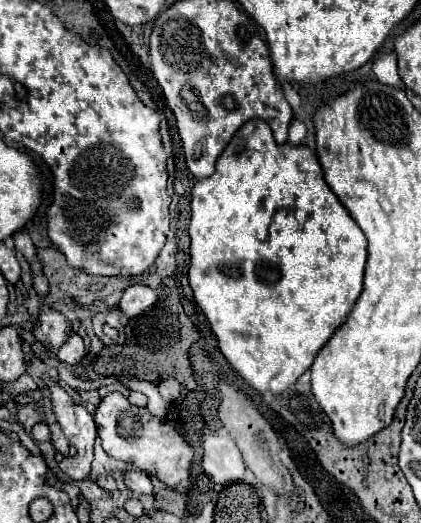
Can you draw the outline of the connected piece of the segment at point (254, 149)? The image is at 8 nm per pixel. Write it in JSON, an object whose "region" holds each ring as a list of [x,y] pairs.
{"region":[[[249,120],[229,142],[229,146],[223,150],[223,154],[217,160],[217,170],[213,176],[203,178],[193,188],[193,202],[191,202],[191,224],[189,224],[189,236],[191,236],[191,266],[189,266],[189,284],[195,294],[195,302],[203,310],[205,318],[211,324],[213,334],[217,336],[219,350],[229,360],[229,364],[239,372],[239,376],[255,388],[259,394],[271,390],[273,394],[281,394],[287,390],[307,368],[311,368],[315,356],[319,350],[329,342],[329,338],[337,332],[337,328],[347,320],[351,314],[361,290],[363,290],[363,270],[367,262],[367,238],[363,236],[357,222],[351,218],[351,214],[345,210],[345,206],[337,200],[337,196],[331,192],[327,182],[323,180],[323,170],[319,160],[313,156],[313,152],[307,146],[291,146],[289,142],[277,144],[273,138],[271,128],[265,120]]]}

